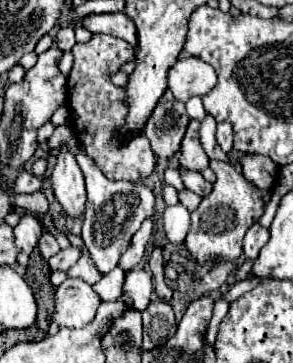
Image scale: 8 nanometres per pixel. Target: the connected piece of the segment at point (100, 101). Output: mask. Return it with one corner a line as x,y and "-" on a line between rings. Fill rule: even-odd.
94,34
90,42
76,44
72,48
72,54
74,66
72,80
68,76
68,108
78,142
108,180
136,182
150,176
156,166
156,156
146,136
132,136
126,146
120,146
118,142
118,128
124,124
126,116
126,96
124,88
118,88
108,80
110,74
118,72
124,62
134,60
134,46
108,34

